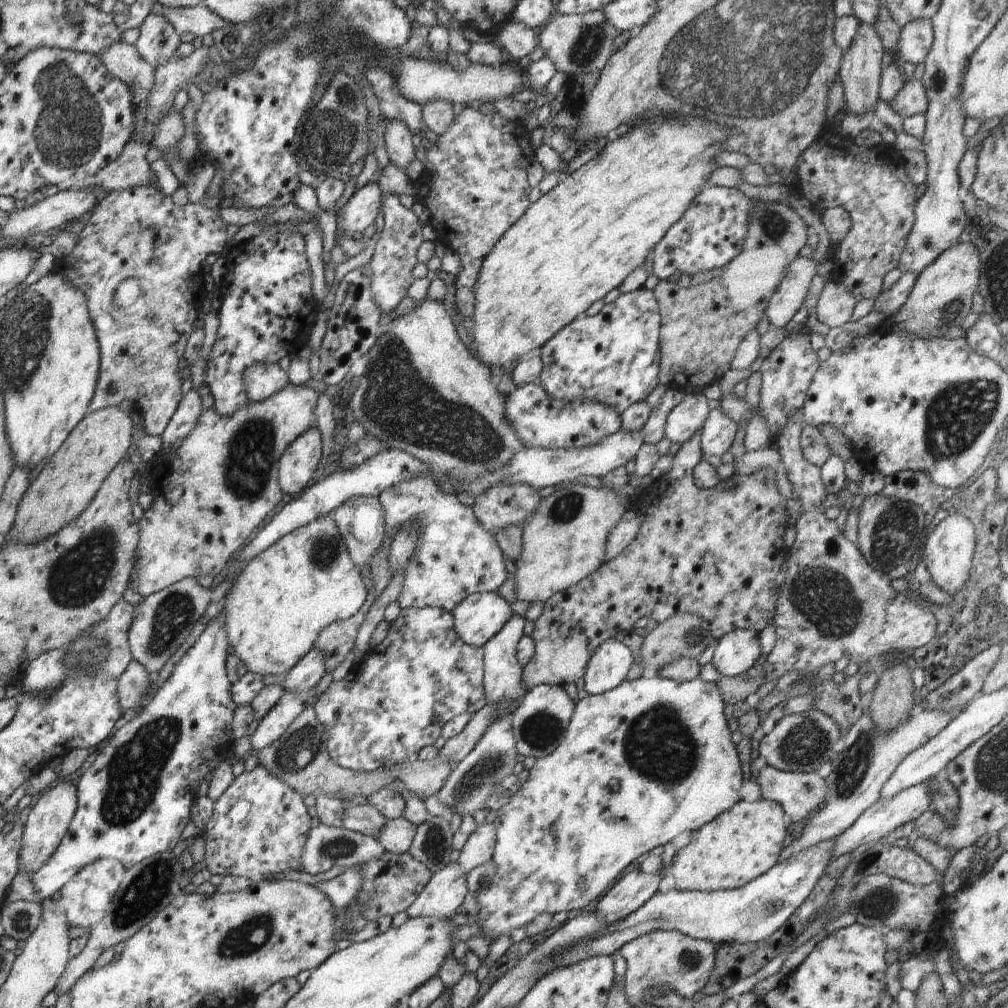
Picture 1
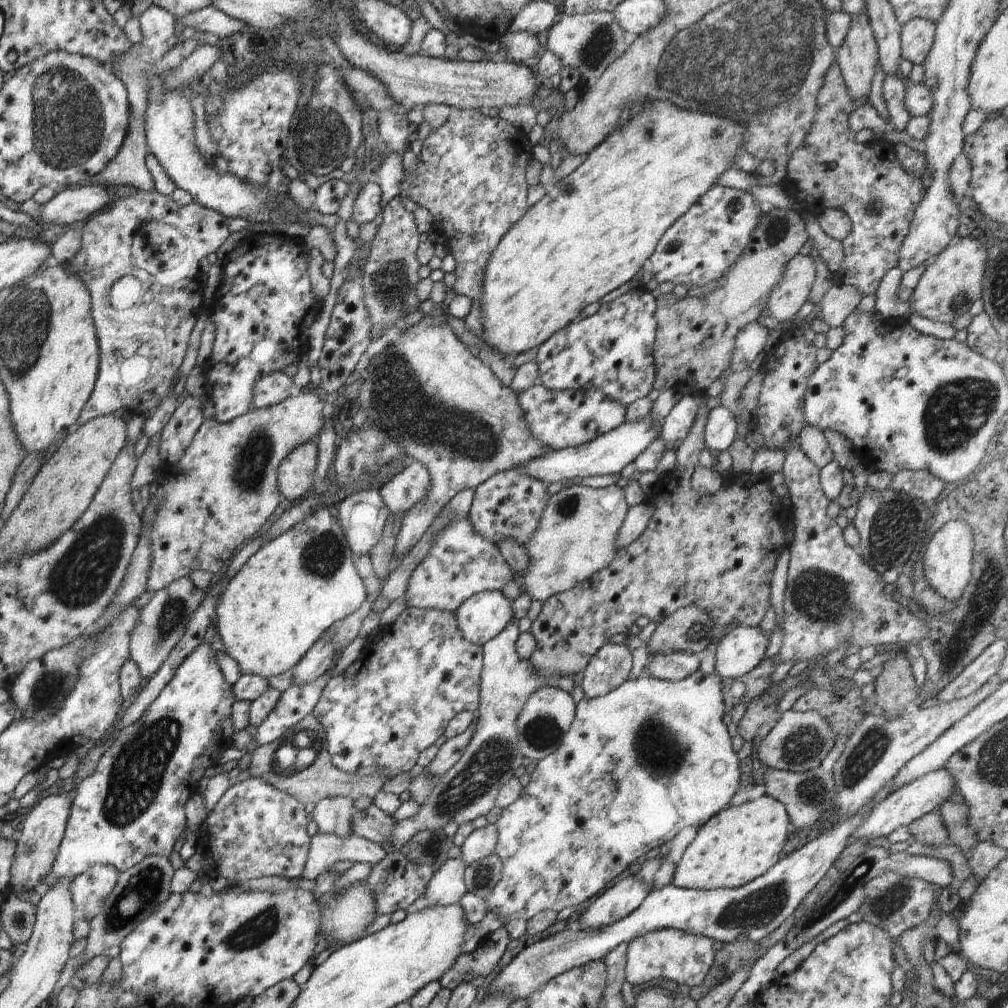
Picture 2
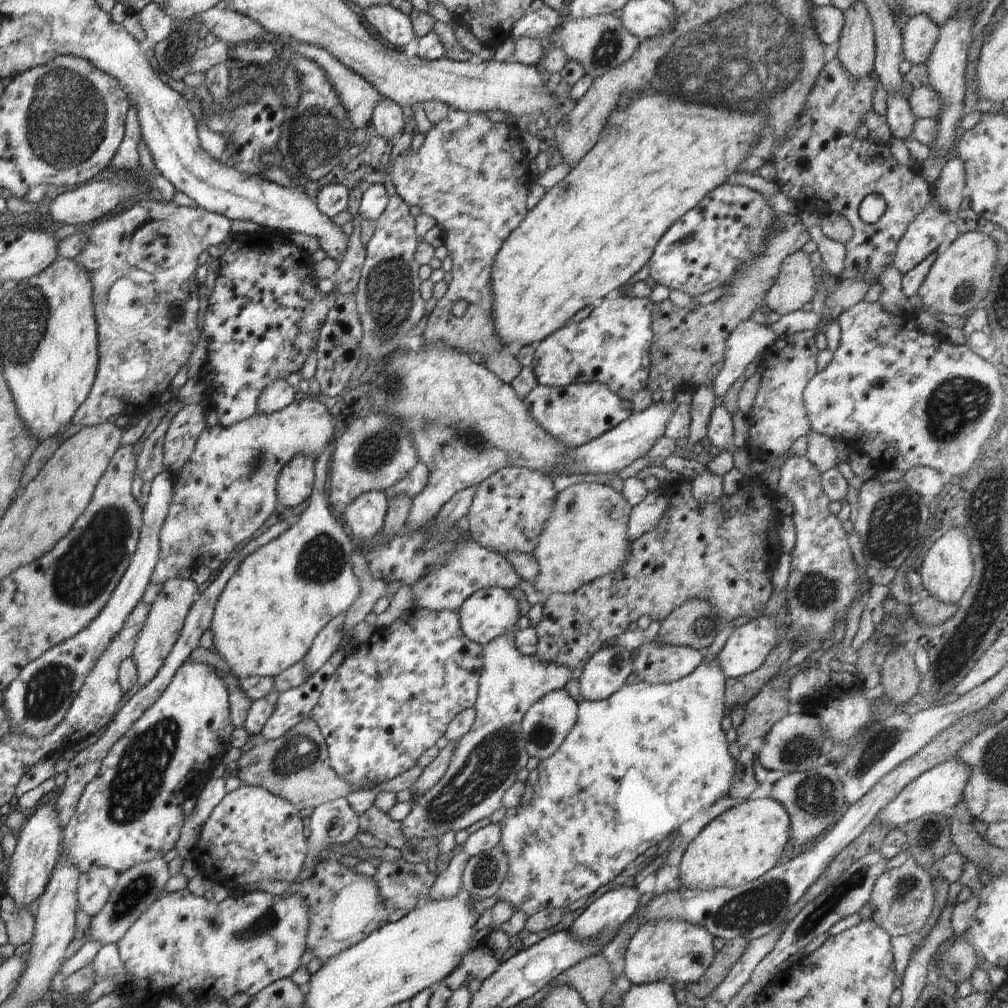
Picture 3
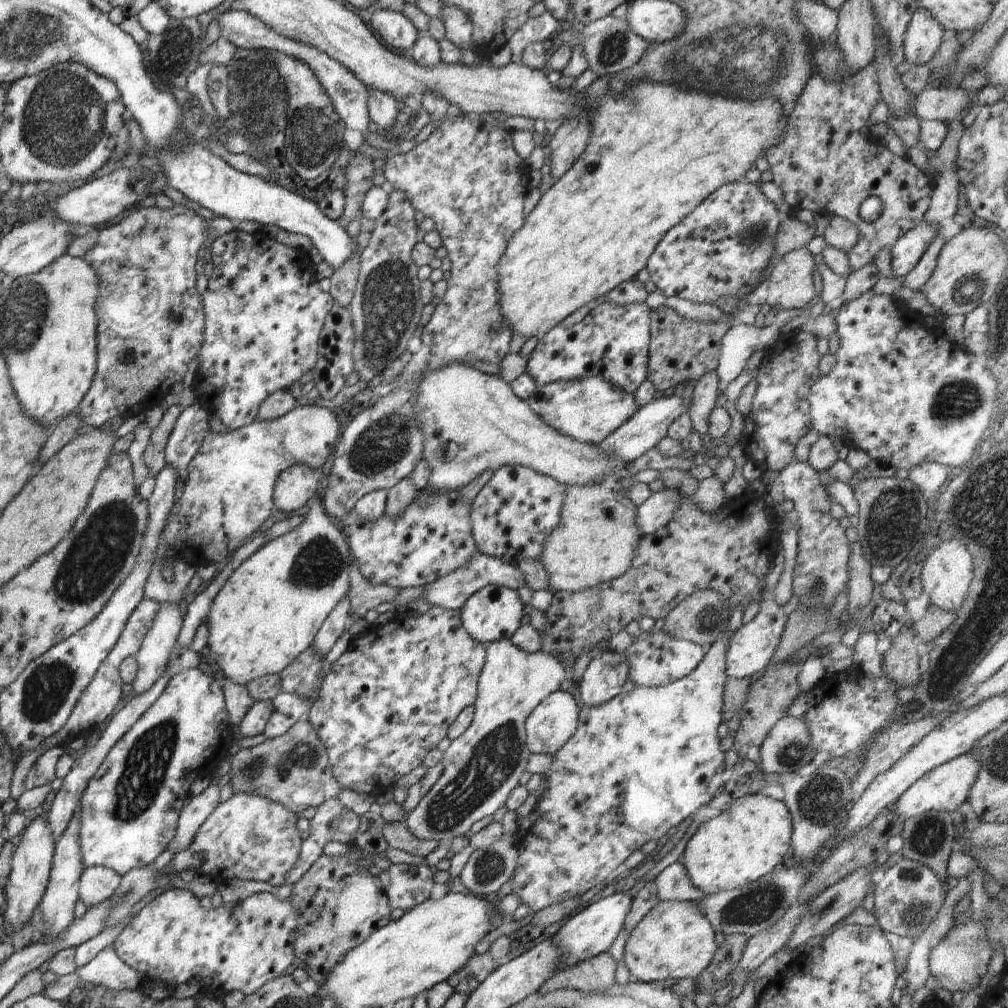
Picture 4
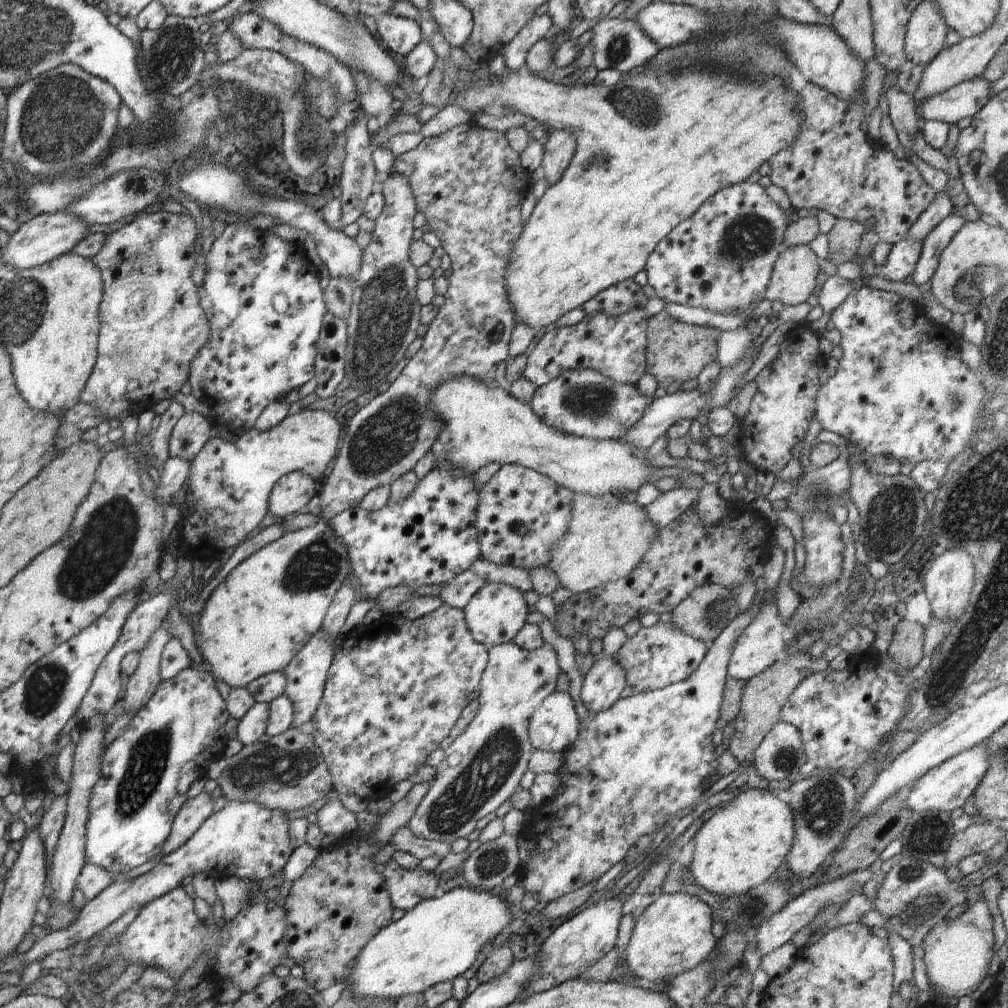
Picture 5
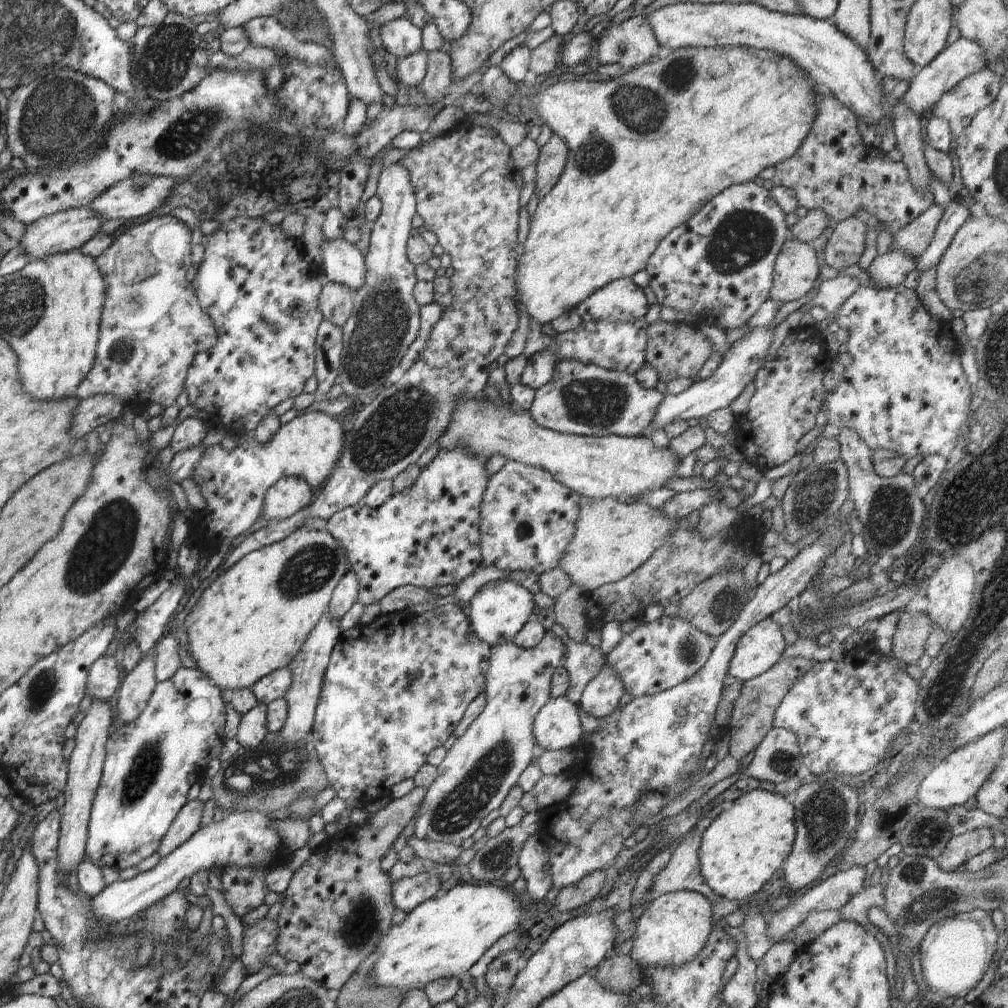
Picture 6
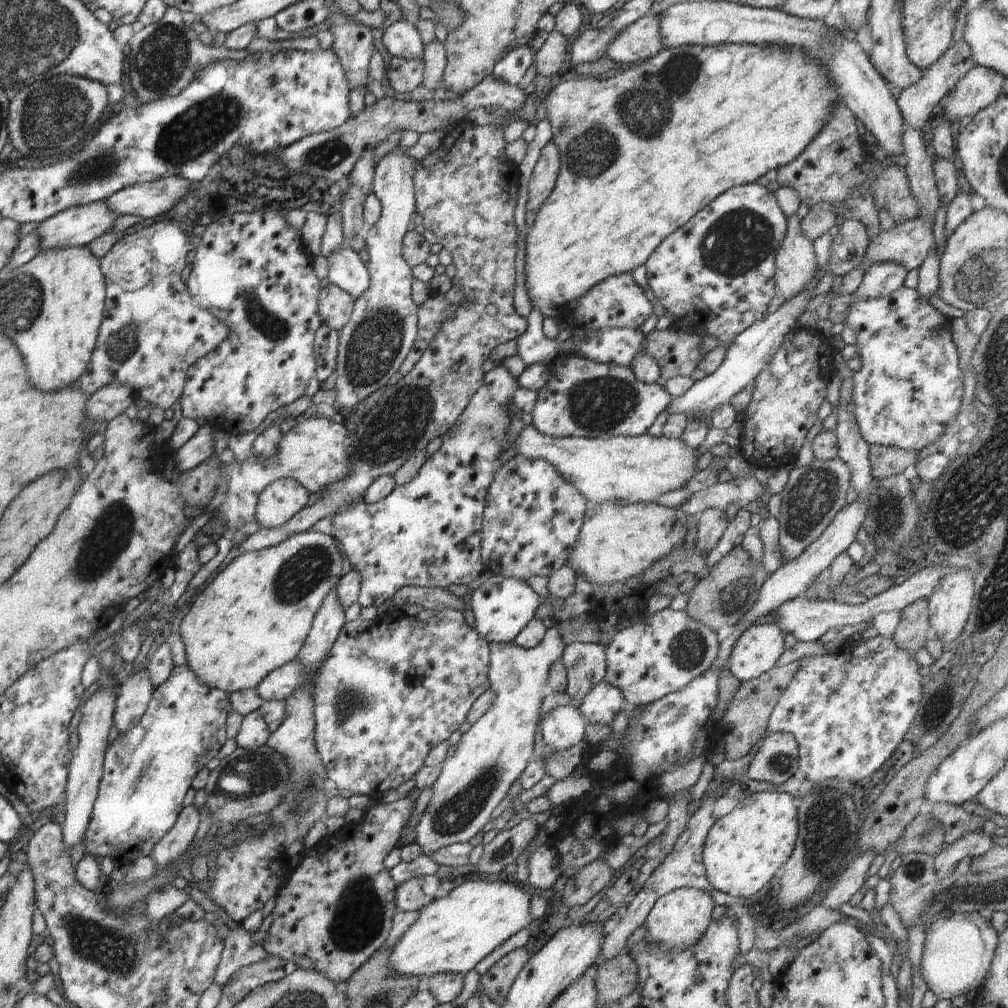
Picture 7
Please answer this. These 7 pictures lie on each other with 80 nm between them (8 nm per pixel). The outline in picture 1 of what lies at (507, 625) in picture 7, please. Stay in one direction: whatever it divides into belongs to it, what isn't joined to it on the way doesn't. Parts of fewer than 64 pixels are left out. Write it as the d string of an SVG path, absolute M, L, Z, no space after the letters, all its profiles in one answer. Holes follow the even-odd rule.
M488 591L467 596L451 613L458 636L480 649L512 616L509 602L497 592Z

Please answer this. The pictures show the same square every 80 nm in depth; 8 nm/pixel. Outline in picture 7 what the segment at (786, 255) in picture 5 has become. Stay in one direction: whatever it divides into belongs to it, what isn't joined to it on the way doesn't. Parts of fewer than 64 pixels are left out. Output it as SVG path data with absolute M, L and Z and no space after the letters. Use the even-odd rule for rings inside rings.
M796 214L786 217L786 234L775 256L776 296L783 296L785 300L802 294L806 284L816 277L818 261L813 241L802 232L801 221Z

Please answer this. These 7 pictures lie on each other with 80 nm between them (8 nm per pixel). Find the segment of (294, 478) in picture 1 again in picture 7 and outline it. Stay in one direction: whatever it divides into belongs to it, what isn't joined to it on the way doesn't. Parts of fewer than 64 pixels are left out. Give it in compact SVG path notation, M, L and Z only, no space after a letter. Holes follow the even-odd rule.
M275 480L258 497L255 520L264 528L278 528L306 507L308 498L310 493L297 480Z

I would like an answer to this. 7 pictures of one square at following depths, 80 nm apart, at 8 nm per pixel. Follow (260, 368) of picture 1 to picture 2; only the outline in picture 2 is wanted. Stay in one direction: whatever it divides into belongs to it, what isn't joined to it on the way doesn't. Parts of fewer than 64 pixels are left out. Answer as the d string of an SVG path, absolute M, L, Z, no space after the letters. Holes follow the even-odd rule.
M282 371L262 374L256 382L252 392L252 406L264 409L274 404L280 404L296 391L292 379Z

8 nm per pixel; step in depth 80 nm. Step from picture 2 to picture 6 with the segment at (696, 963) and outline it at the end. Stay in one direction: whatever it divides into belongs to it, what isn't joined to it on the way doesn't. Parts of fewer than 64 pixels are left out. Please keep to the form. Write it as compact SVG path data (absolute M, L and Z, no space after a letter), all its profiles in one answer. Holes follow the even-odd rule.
M675 891L662 894L644 908L635 921L632 960L638 963L643 974L650 974L656 966L682 966L690 962L708 942L712 932L712 903L702 894L694 891Z

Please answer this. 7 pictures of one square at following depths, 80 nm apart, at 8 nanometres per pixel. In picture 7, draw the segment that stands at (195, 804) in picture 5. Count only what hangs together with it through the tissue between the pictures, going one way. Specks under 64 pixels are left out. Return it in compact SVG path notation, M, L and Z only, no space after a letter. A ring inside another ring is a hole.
M184 806L176 824L150 852L149 856L154 860L156 870L170 866L182 856L182 852L194 841L201 818L196 806Z

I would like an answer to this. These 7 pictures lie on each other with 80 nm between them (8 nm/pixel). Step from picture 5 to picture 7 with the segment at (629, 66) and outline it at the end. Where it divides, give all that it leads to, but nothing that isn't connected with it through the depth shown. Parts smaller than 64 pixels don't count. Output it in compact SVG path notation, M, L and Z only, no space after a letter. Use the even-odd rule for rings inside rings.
M648 11L616 35L606 55L620 66L656 56L663 49L660 19L661 13Z

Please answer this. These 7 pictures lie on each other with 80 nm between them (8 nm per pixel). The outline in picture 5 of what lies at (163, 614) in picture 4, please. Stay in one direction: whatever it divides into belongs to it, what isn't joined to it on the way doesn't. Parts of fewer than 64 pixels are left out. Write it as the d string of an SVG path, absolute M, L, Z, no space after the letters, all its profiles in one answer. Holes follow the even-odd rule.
M162 620L158 630L150 636L148 646L139 653L139 664L128 678L124 690L124 712L139 712L154 695L160 684L160 662L164 646L174 638L168 620Z

